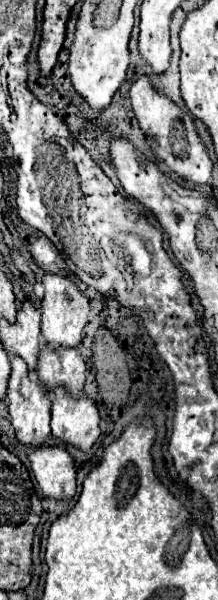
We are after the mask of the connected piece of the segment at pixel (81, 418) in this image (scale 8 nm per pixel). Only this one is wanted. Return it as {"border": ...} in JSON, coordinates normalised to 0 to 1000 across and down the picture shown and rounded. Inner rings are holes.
{"border":[[[294,648],[239,658],[239,728],[367,752],[422,748],[459,728],[459,692],[431,668],[394,658],[330,665]]]}

